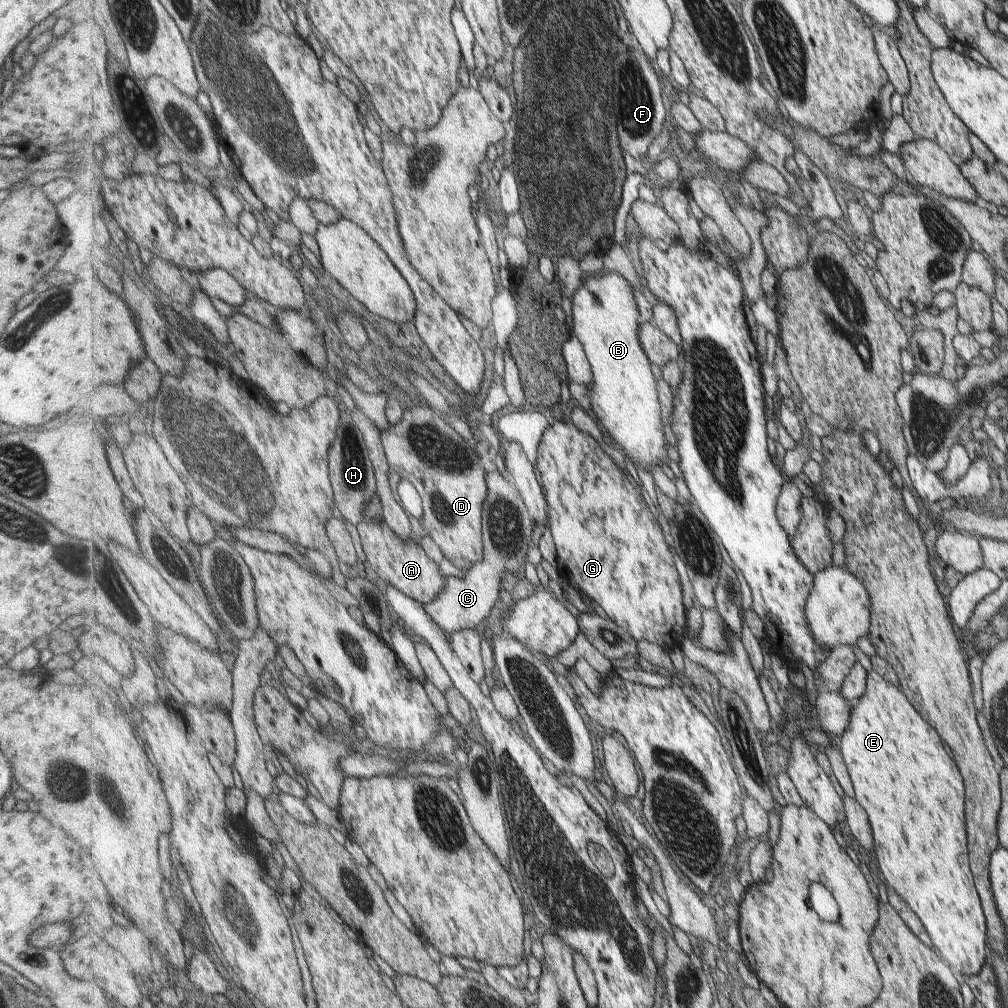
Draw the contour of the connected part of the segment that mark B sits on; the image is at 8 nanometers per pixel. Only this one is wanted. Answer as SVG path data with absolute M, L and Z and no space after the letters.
M604 270L595 276L586 276L575 294L575 332L583 342L587 356L593 364L594 384L588 389L592 407L599 422L609 432L613 442L627 452L627 460L643 464L647 470L653 464L665 464L667 458L668 426L662 417L662 404L659 398L658 380L653 376L651 361L645 352L640 338L642 314L638 309L636 291L631 284L617 272Z

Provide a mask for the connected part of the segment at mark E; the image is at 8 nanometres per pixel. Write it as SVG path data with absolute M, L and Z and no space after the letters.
M873 669L866 672L864 693L851 703L848 725L842 735L837 738L837 745L851 781L854 799L867 812L867 816L871 816L871 832L874 841L871 859L875 860L873 870L879 870L874 872L880 872L878 878L883 879L886 886L896 892L917 915L932 946L938 949L939 954L947 960L947 964L950 964L951 968L955 968L963 977L977 974L985 962L985 956L987 956L985 954L985 922L983 922L981 906L979 906L980 898L975 886L973 886L972 874L969 872L969 864L967 864L968 850L965 846L965 830L963 830L965 828L965 822L963 822L963 784L961 784L961 776L959 776L955 762L947 756L945 750L941 750L939 736L935 734L935 730L929 724L925 724L919 718L919 714L909 704L901 689L883 680Z

